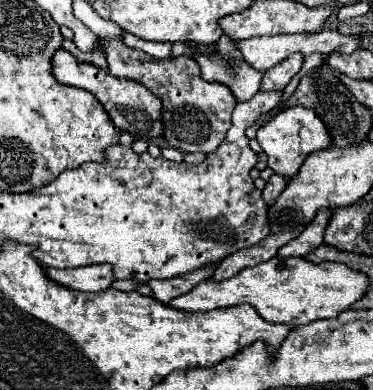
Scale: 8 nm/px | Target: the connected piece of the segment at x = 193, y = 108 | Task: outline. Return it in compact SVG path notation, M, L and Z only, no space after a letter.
M104 40L108 70L120 78L134 78L154 92L162 100L162 122L164 140L168 146L180 152L204 152L210 154L218 148L230 128L230 114L236 100L228 88L218 82L200 80L200 68L190 56L168 56L158 60L142 50L132 50L120 40Z

